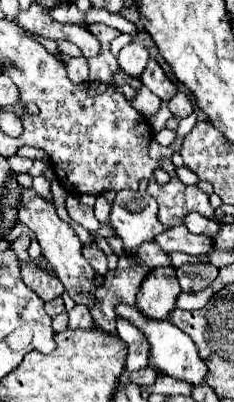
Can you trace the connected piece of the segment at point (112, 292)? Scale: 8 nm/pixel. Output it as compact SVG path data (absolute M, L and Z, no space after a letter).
M118 257L116 269L108 271L104 275L104 285L96 291L96 305L90 309L94 317L94 325L102 329L108 335L116 335L116 303L127 302L130 305L136 304L136 293L140 289L140 283L148 275L148 267L144 263L128 263L128 259Z

